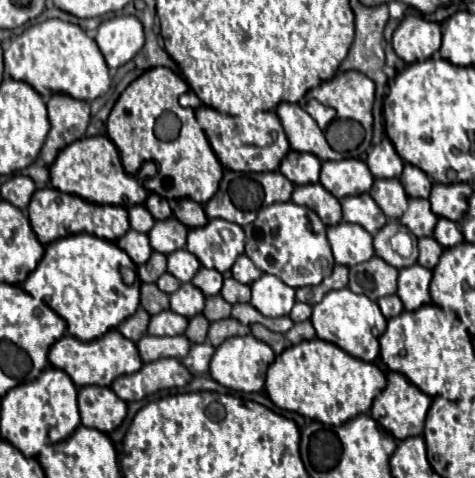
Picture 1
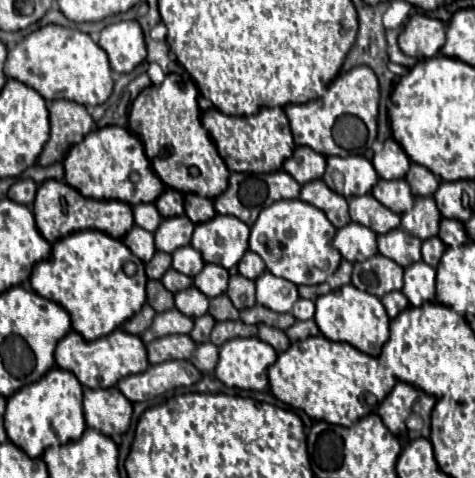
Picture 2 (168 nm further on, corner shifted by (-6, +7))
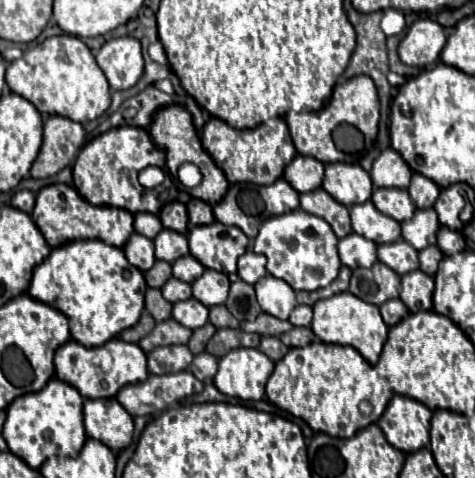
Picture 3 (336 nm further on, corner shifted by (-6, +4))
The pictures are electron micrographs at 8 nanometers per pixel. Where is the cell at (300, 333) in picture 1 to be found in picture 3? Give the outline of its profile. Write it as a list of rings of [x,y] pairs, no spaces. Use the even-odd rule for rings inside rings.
[[[294,327],[292,331],[284,333],[280,339],[288,347],[304,347],[304,345],[312,343],[316,339],[316,335],[314,335],[314,331],[310,327]]]

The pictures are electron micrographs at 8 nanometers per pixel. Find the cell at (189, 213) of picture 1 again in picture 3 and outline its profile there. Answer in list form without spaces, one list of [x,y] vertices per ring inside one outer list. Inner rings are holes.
[[[190,199],[188,201],[188,217],[192,225],[208,225],[214,221],[212,207],[200,199]]]

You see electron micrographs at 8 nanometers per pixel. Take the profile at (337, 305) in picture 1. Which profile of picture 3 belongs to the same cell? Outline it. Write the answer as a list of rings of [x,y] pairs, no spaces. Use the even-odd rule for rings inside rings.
[[[350,291],[332,295],[328,299],[320,299],[314,305],[314,319],[312,319],[312,331],[316,337],[324,343],[336,343],[336,345],[350,345],[356,351],[362,353],[362,357],[370,363],[376,365],[382,347],[388,339],[388,325],[384,323],[380,309],[372,303],[366,303],[352,295]]]

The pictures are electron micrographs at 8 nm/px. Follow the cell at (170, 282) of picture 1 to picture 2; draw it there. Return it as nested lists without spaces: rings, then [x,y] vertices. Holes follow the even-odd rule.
[[[170,268],[170,270],[164,274],[162,284],[164,284],[166,290],[170,290],[172,294],[176,294],[176,292],[182,292],[182,290],[190,288],[190,286],[192,286],[192,278],[186,276],[186,274],[180,274],[180,272],[176,272],[176,270]]]

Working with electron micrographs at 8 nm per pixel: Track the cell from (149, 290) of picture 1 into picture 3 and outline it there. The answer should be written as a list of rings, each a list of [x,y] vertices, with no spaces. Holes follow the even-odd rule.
[[[146,289],[146,309],[156,321],[166,321],[172,317],[172,303],[162,297],[160,289]]]

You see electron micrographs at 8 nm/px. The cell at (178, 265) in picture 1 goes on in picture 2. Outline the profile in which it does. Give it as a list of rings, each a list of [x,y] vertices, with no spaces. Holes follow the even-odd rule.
[[[184,246],[172,254],[172,268],[194,278],[204,268],[204,260],[198,250],[194,250],[192,246]]]

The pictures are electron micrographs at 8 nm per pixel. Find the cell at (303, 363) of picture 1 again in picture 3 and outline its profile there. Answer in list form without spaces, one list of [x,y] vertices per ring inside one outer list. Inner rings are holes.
[[[312,341],[306,347],[292,347],[276,363],[266,383],[266,395],[276,407],[304,419],[314,431],[332,437],[352,437],[362,427],[380,419],[394,391],[390,391],[390,383],[378,377],[374,367],[354,347]],[[362,401],[372,405],[370,415],[360,411]]]

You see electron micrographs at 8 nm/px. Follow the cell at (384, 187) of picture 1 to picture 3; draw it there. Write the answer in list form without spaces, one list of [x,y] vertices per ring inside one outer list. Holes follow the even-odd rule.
[[[382,189],[372,193],[372,203],[382,211],[384,215],[396,219],[396,221],[408,221],[414,215],[416,205],[412,203],[408,191],[394,191],[392,189]]]

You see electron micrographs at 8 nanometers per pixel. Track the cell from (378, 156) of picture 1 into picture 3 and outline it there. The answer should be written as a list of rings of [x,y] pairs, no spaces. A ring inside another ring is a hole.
[[[388,147],[374,161],[370,177],[374,181],[374,187],[400,187],[400,189],[406,189],[410,185],[412,171],[410,171],[408,163],[398,155],[398,151]]]

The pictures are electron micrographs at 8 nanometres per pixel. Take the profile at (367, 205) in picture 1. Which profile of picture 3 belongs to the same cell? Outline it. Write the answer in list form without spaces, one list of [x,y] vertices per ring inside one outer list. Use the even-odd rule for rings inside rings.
[[[372,201],[358,203],[350,207],[350,219],[352,229],[358,235],[364,235],[366,239],[374,243],[392,243],[400,239],[400,223],[390,219],[388,215],[382,215]]]

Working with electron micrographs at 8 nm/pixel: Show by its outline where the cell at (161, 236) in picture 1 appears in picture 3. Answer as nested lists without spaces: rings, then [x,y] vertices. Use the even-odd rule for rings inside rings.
[[[162,229],[154,237],[154,245],[156,245],[156,259],[168,261],[168,263],[174,263],[178,257],[188,255],[188,237],[186,233],[180,233],[180,231]]]

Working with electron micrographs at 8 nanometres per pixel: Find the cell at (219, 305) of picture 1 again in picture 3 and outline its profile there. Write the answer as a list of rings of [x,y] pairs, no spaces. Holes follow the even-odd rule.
[[[216,305],[216,307],[210,307],[210,323],[218,329],[222,327],[232,327],[236,329],[238,327],[238,319],[230,315],[230,311],[224,307],[224,305]]]

